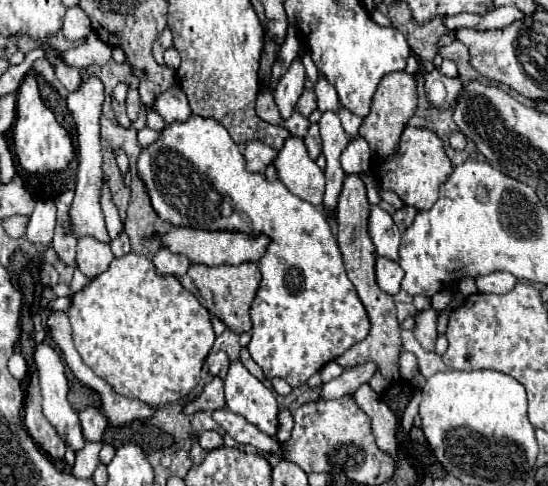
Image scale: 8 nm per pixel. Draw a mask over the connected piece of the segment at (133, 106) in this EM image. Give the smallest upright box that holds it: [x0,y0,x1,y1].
[127,89,141,121]

